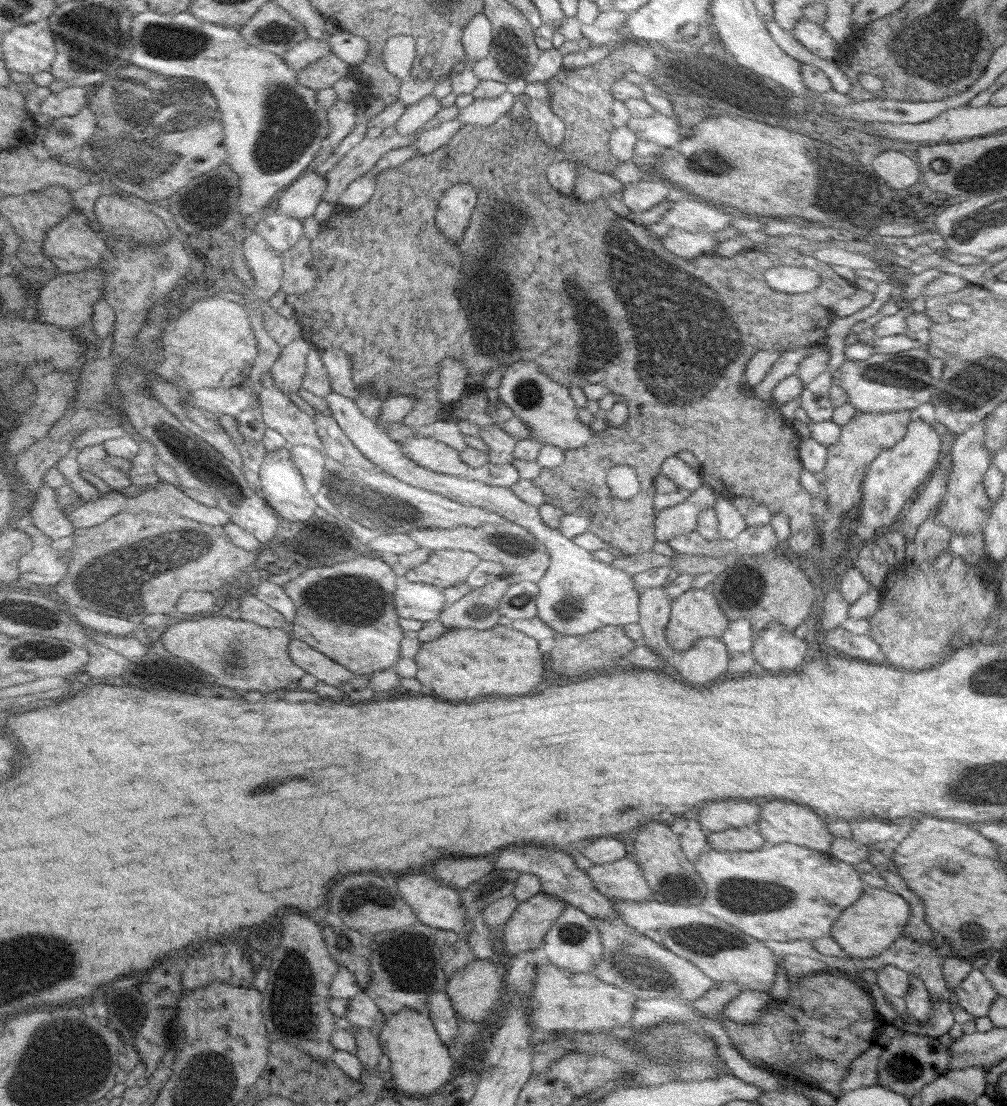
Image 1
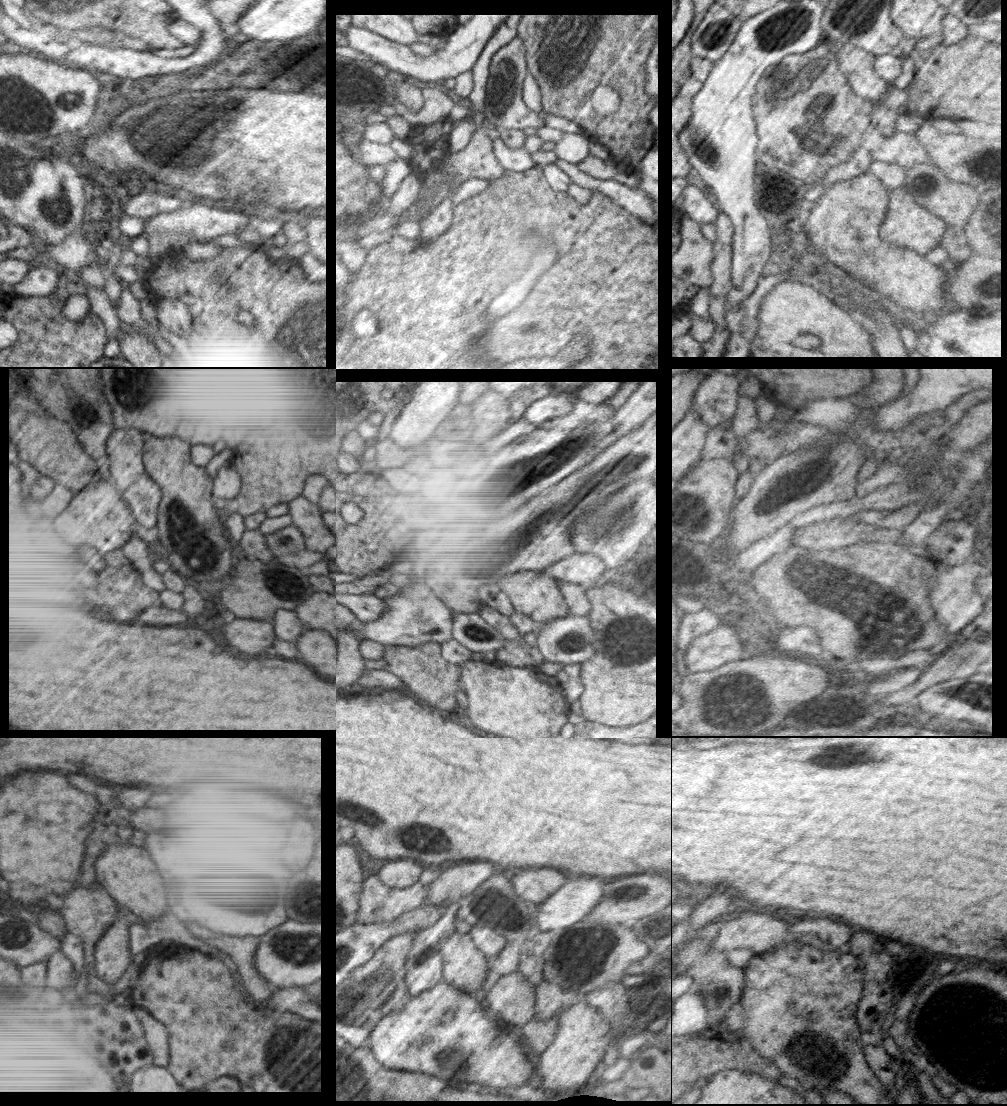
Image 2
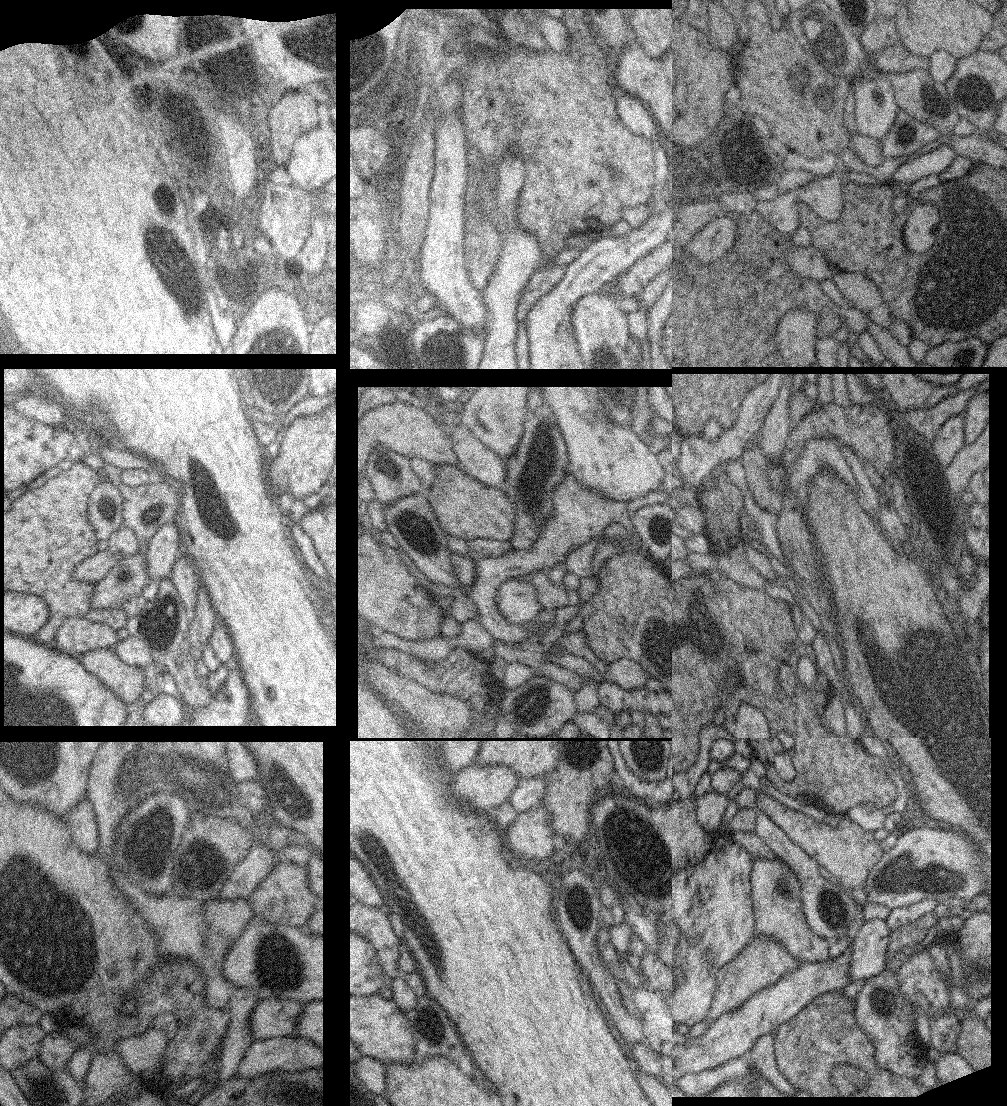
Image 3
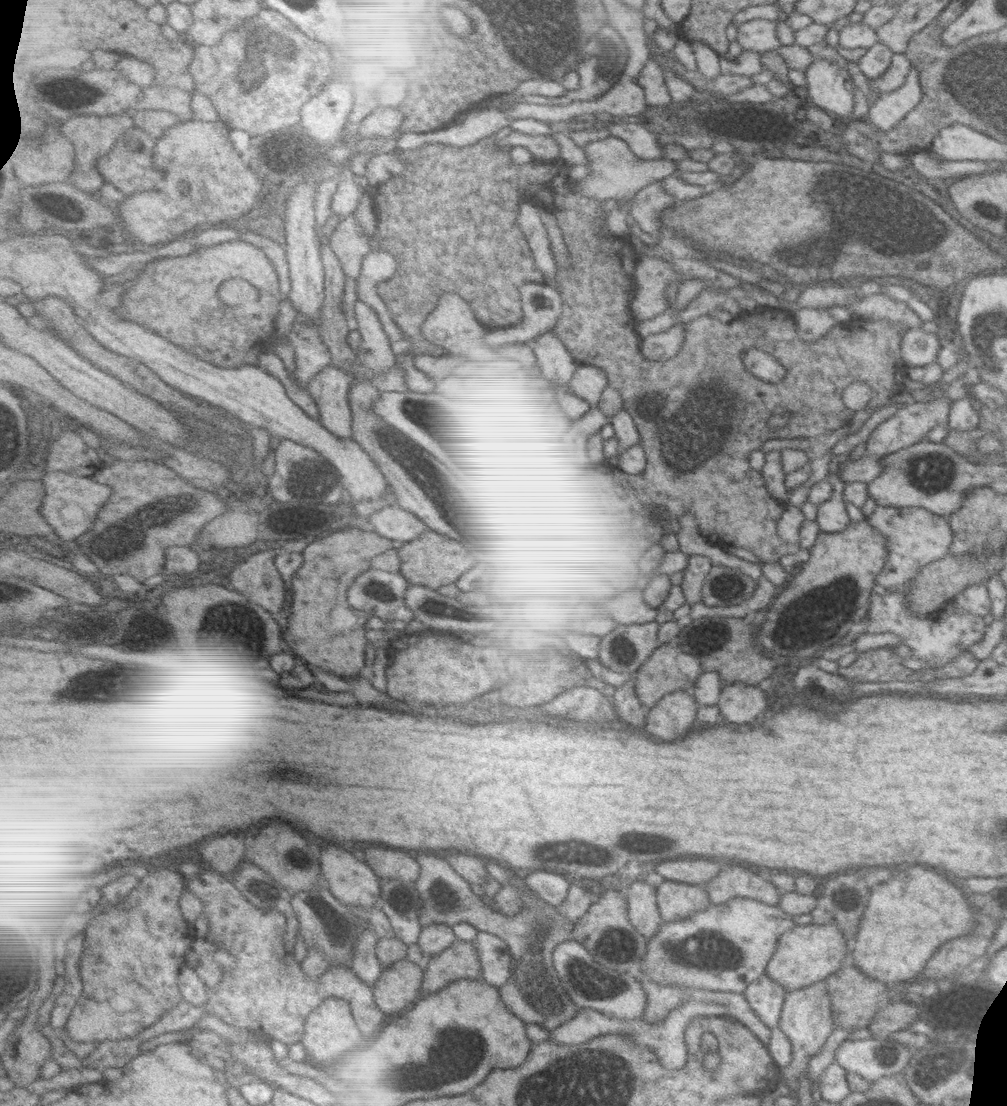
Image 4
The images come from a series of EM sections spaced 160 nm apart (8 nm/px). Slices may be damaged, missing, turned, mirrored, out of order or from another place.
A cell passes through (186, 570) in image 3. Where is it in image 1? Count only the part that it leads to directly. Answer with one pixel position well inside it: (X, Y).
(463, 874)

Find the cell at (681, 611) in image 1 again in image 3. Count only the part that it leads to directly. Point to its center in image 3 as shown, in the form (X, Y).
(532, 749)

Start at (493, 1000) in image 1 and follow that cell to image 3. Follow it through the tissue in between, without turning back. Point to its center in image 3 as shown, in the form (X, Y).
(78, 636)

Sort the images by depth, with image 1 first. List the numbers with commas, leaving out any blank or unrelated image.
1, 2, 4, 3

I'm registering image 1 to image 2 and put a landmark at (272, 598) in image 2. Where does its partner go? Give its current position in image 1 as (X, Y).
(747, 612)

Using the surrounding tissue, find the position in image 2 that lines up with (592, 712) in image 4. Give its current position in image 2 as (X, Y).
(381, 696)

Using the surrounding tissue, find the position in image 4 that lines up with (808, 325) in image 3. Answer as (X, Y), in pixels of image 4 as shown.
(493, 174)

